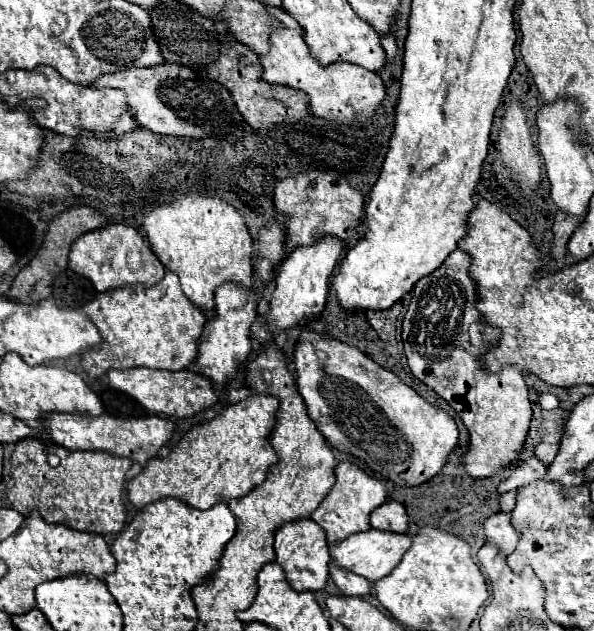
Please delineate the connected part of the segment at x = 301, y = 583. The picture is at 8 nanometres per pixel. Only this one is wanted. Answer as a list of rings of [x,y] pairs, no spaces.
[[[301,518],[289,524],[283,524],[277,532],[275,532],[275,554],[277,554],[277,562],[283,566],[285,576],[289,580],[289,584],[297,590],[321,590],[327,584],[327,576],[329,576],[329,542],[325,538],[325,530],[313,522],[311,518]]]

